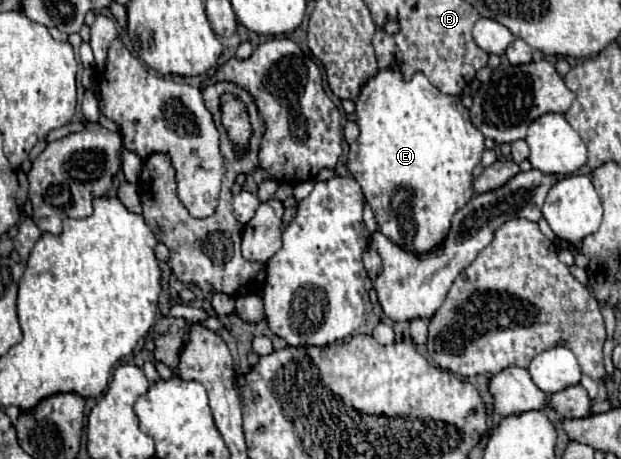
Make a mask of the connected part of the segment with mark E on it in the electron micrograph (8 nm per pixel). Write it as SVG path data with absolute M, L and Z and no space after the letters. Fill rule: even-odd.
M401 62L371 76L363 84L355 106L361 134L349 150L347 166L363 188L365 200L371 206L381 232L399 246L417 254L433 250L433 246L443 242L453 214L473 198L473 168L481 162L485 138L481 138L481 132L469 122L469 110L461 104L459 96L439 92L423 72L415 72L411 80L405 80Z

